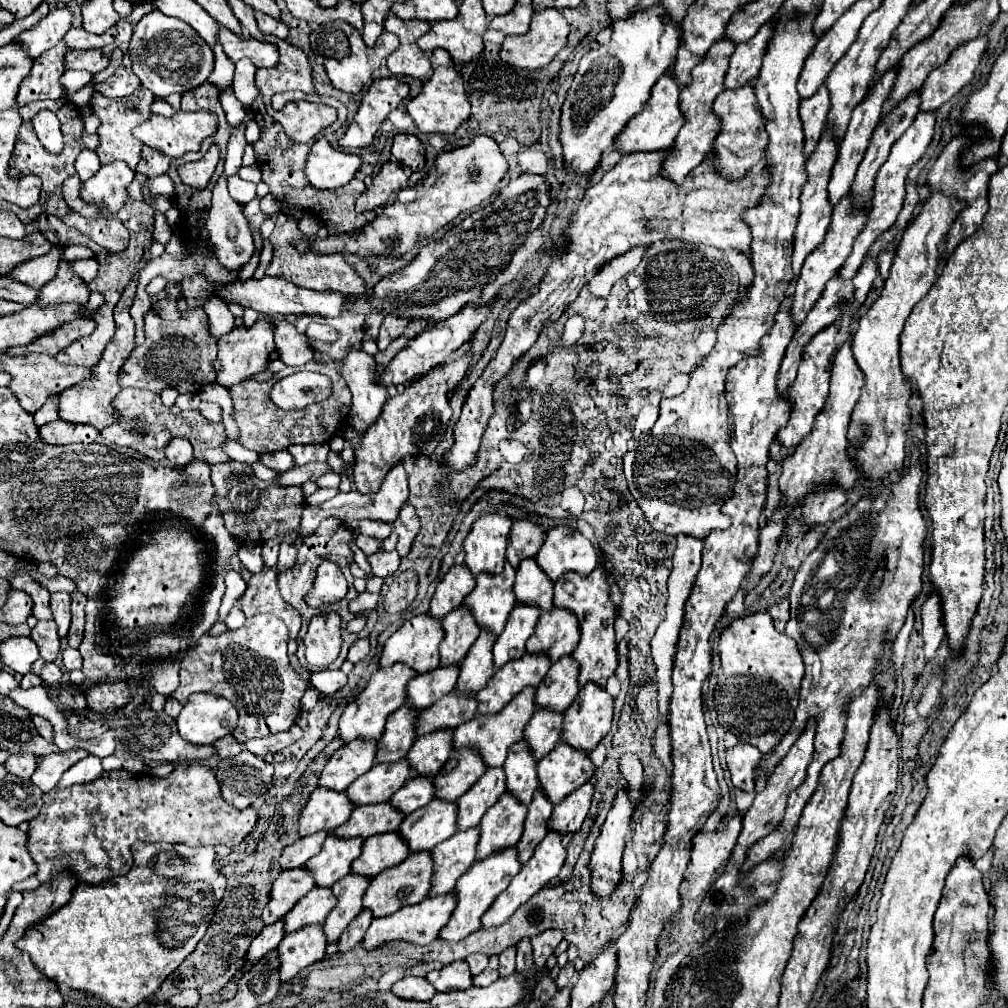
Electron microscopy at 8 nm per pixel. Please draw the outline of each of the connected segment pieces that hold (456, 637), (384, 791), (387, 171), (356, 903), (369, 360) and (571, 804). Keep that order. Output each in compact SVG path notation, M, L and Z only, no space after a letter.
M460 604L458 610L452 610L452 614L444 616L442 628L446 634L440 644L440 664L460 662L478 638L480 626L476 626L476 620L472 618L468 606Z
M402 758L400 762L390 762L388 766L384 764L374 764L364 776L356 778L356 782L352 782L352 786L348 786L348 798L354 804L374 804L374 802L386 802L392 798L392 794L404 786L404 782L410 778L410 770L408 770L408 758Z
M386 162L380 168L380 172L374 176L372 186L366 188L356 200L356 210L366 212L386 206L394 198L394 192L404 188L406 182L408 182L408 172L404 170L404 166L398 162Z
M352 872L344 880L336 882L336 886L332 886L332 892L338 898L338 906L328 914L324 922L324 932L328 936L328 942L338 940L344 928L356 918L356 914L360 914L362 910L360 902L368 886L370 878L356 878L356 874Z
M348 350L342 366L342 378L352 392L350 424L356 430L366 430L382 412L388 398L384 386L376 382L376 360L364 350Z
M590 782L576 788L568 798L564 798L560 804L554 806L552 816L548 820L548 828L556 830L560 834L580 830L580 826L590 810L592 794L594 794L594 786Z

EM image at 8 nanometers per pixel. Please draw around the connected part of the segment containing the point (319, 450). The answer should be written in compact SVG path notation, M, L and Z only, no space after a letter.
M292 444L292 446L288 446L288 452L296 458L296 466L302 466L312 460L326 462L330 448L328 448L328 444Z

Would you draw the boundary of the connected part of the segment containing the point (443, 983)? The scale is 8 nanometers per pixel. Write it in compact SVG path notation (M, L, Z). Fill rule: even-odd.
M452 962L440 970L430 972L428 982L438 990L438 992L452 992L452 990L466 990L472 984L472 974L468 962Z

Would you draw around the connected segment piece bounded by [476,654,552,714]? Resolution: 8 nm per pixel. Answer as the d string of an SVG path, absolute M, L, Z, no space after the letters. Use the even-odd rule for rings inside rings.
M524 654L520 660L506 662L494 672L484 690L476 694L478 712L492 714L502 710L522 688L538 686L550 664L552 662L548 662L548 658L532 658L530 654Z

